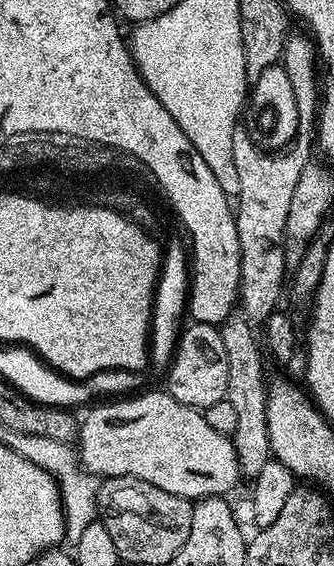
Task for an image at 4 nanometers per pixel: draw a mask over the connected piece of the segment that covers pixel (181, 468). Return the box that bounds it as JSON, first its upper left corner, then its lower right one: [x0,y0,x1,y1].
[77,390,241,500]

